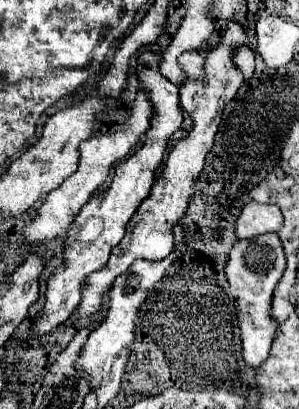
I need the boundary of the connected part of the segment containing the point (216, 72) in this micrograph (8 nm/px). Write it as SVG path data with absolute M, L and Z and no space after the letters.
M229 21L225 33L223 33L223 41L209 51L205 65L203 65L203 77L201 79L189 79L181 89L179 89L179 99L181 99L181 107L191 115L193 119L193 127L189 131L187 139L175 141L169 149L169 159L165 163L165 171L163 175L155 181L151 195L139 205L139 209L135 211L135 215L131 217L129 225L127 225L127 233L125 239L111 251L109 263L95 271L91 277L87 277L85 289L83 289L83 299L81 299L81 307L73 313L73 317L69 317L65 321L65 325L75 323L79 317L87 317L99 311L101 307L101 297L105 291L111 289L113 279L121 273L125 273L129 269L129 265L135 259L147 259L147 261L159 261L165 259L171 251L173 251L173 239L171 239L171 223L179 221L187 207L189 201L193 197L193 185L199 177L199 173L205 167L205 157L213 147L213 137L217 133L217 127L221 123L223 117L223 109L225 105L235 97L235 93L239 91L239 87L243 85L243 73L235 67L233 61L233 53L237 47L247 45L249 37L245 27L239 21Z

